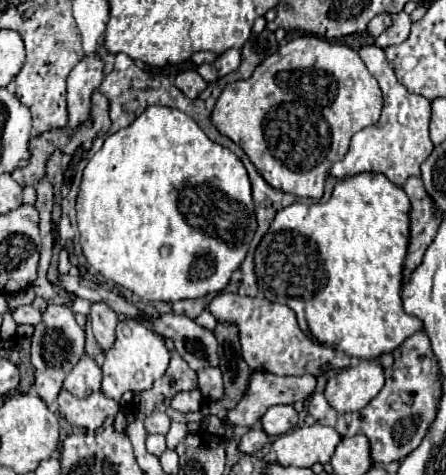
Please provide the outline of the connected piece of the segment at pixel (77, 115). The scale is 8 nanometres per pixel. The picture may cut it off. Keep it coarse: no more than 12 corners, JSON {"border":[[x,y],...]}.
{"border":[[98,53],[68,75],[68,127],[90,115],[90,97],[104,79]]}

